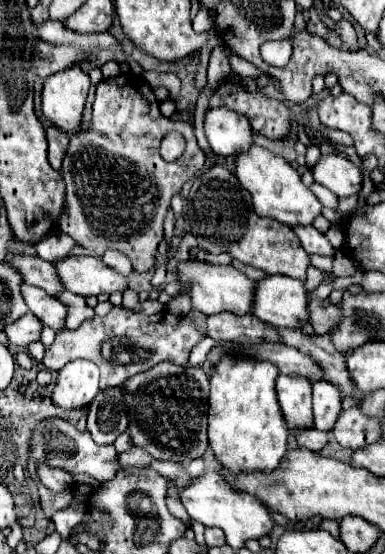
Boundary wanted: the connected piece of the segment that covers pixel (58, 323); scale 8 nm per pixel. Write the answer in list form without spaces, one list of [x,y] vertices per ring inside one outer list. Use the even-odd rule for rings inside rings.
[[[21,284],[21,294],[27,300],[27,306],[43,320],[43,324],[51,326],[53,330],[59,330],[61,326],[65,326],[67,310],[59,300],[55,300],[41,288],[27,286],[27,284]]]

